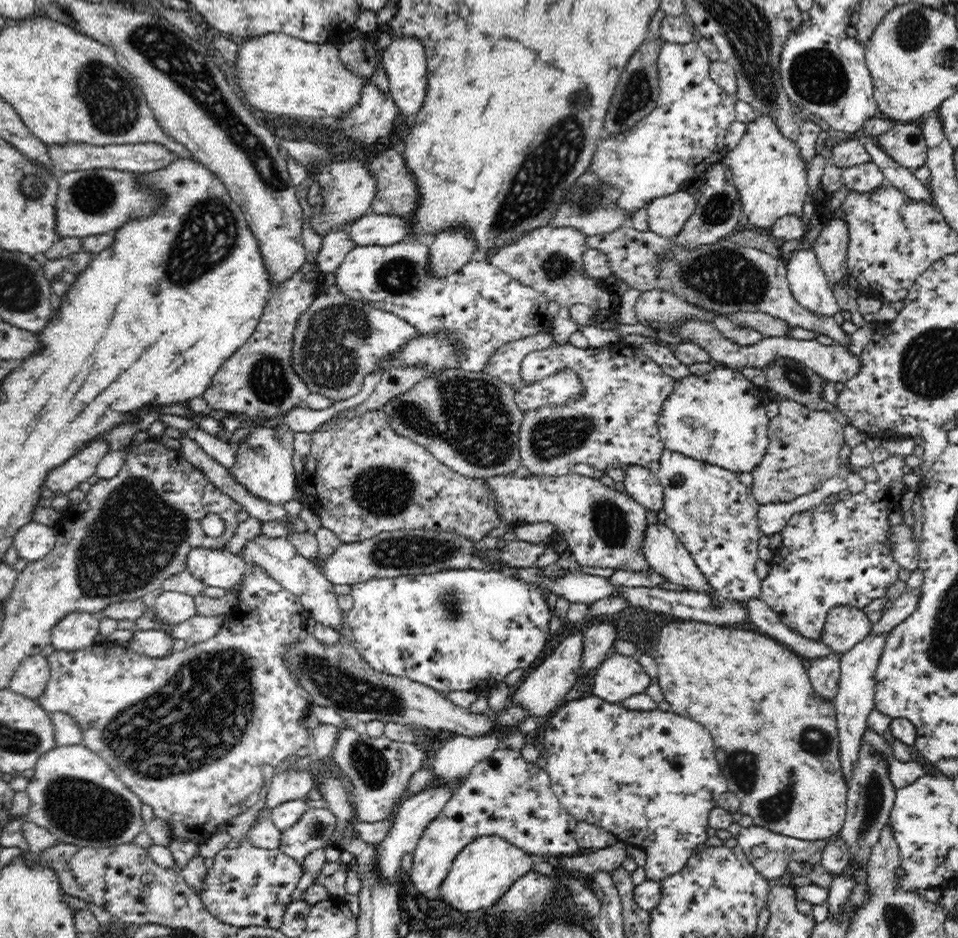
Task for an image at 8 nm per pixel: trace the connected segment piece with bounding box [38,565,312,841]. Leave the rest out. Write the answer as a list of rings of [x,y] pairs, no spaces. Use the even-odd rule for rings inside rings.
[[[249,565],[241,578],[240,588],[236,589],[235,593],[238,597],[238,604],[228,614],[229,624],[223,624],[222,628],[210,640],[187,646],[182,652],[174,652],[168,657],[149,658],[120,644],[115,644],[110,648],[90,645],[78,652],[55,651],[47,657],[51,678],[46,685],[45,693],[38,698],[43,710],[48,714],[64,712],[74,717],[83,734],[82,744],[103,758],[120,778],[120,781],[138,795],[143,804],[149,804],[153,808],[156,817],[166,822],[174,822],[174,824],[180,822],[184,826],[190,826],[186,832],[194,832],[194,834],[184,836],[182,841],[198,838],[196,834],[202,834],[200,830],[196,830],[196,826],[202,826],[210,820],[228,821],[238,814],[246,812],[248,808],[252,808],[262,796],[261,788],[265,784],[262,771],[264,766],[279,767],[286,759],[295,756],[300,748],[312,743],[311,731],[305,727],[306,714],[312,707],[312,703],[310,703],[308,691],[302,685],[298,685],[298,679],[294,677],[290,664],[288,664],[290,649],[301,643],[305,636],[302,622],[307,618],[307,614],[300,597],[287,591],[258,565]]]

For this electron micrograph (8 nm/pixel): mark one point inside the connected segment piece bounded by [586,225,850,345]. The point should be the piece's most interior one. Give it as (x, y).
(723, 278)

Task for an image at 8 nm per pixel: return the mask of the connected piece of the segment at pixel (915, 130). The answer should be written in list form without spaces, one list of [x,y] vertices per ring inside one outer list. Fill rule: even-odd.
[[[895,122],[888,132],[877,136],[877,141],[903,168],[916,172],[926,165],[927,144],[922,130],[914,124]]]

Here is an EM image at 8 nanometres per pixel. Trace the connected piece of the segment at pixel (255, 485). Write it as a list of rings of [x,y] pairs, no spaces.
[[[288,426],[257,427],[244,443],[236,447],[237,459],[231,468],[233,478],[242,485],[250,495],[258,497],[271,505],[283,507],[286,502],[296,500],[296,469],[292,464],[294,432]]]

